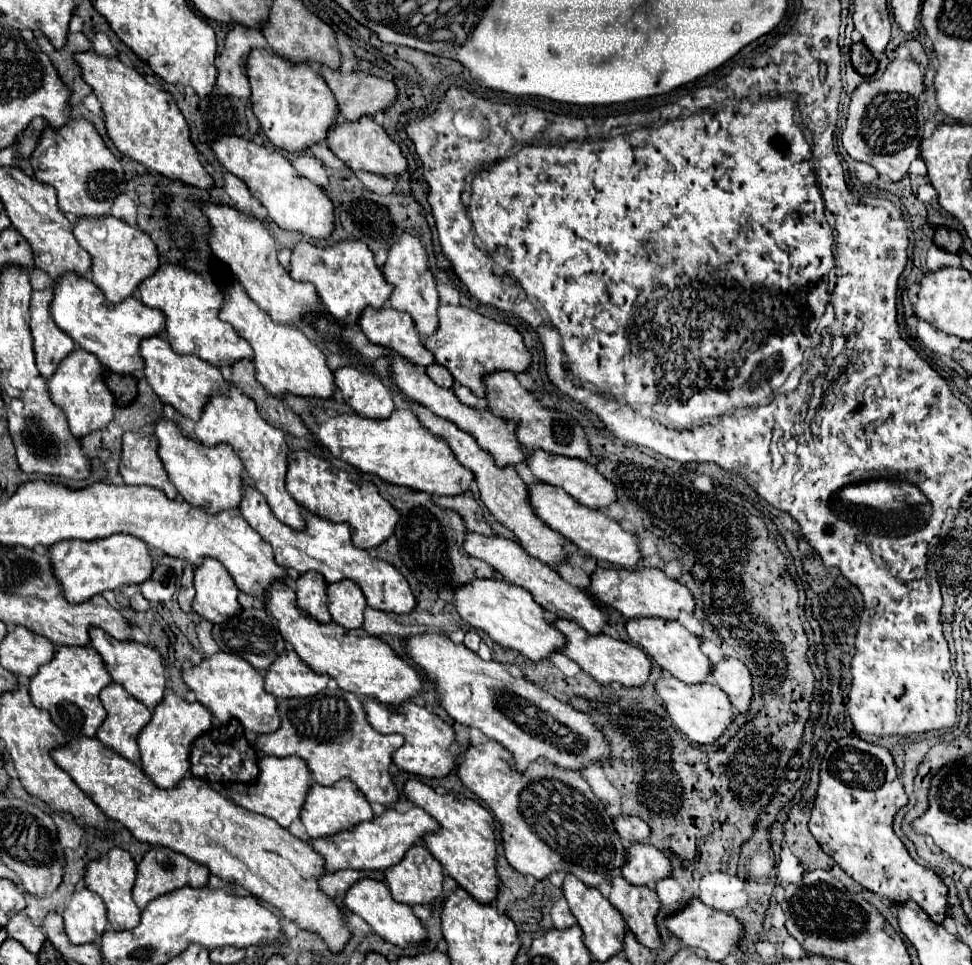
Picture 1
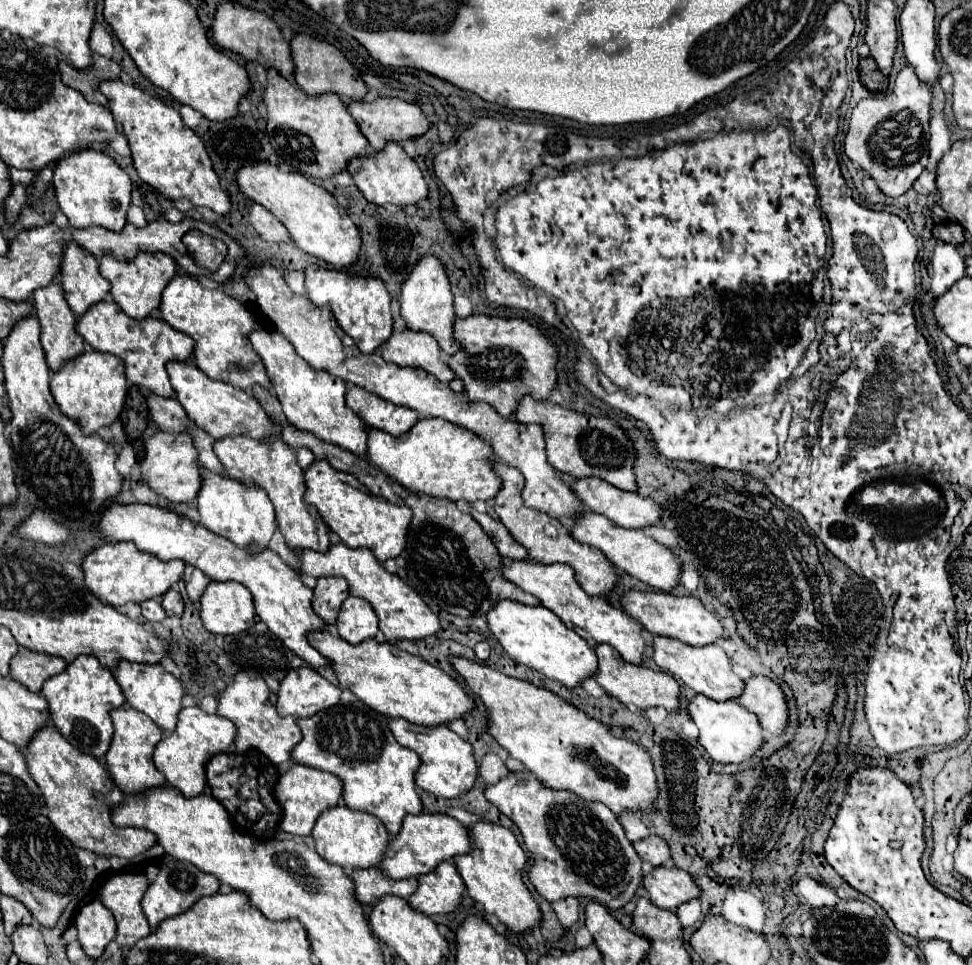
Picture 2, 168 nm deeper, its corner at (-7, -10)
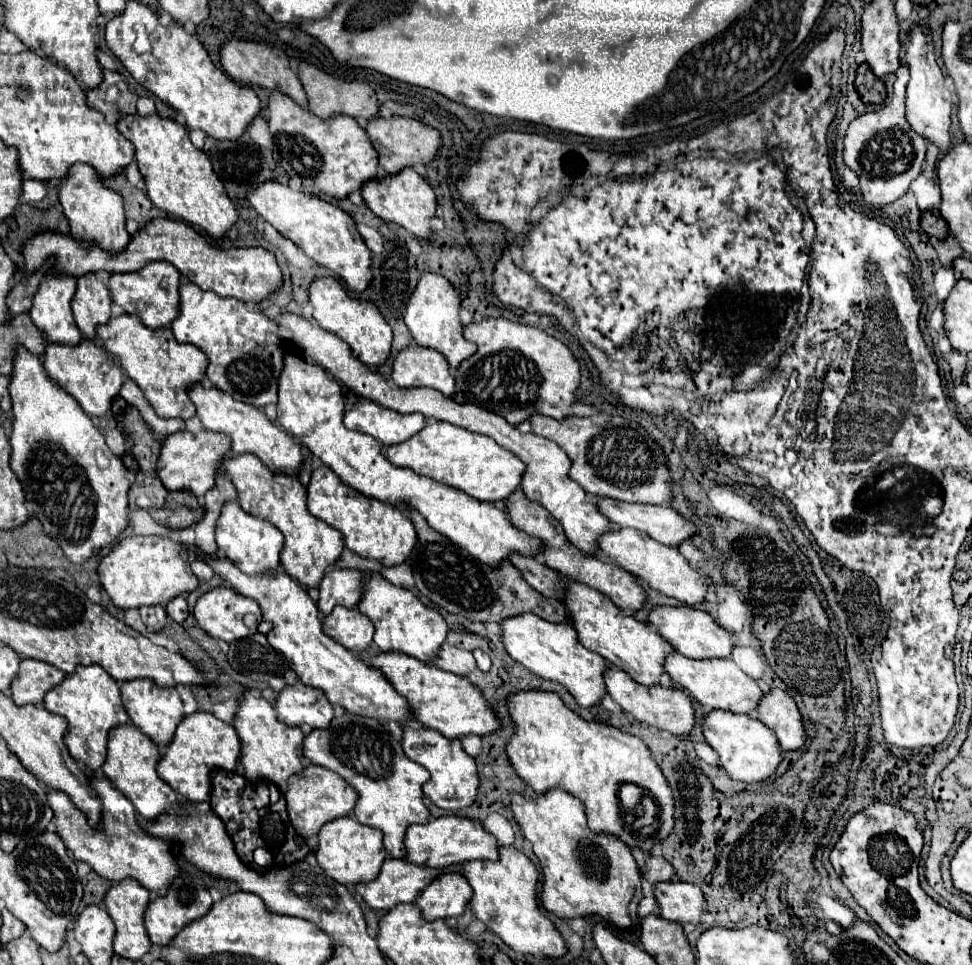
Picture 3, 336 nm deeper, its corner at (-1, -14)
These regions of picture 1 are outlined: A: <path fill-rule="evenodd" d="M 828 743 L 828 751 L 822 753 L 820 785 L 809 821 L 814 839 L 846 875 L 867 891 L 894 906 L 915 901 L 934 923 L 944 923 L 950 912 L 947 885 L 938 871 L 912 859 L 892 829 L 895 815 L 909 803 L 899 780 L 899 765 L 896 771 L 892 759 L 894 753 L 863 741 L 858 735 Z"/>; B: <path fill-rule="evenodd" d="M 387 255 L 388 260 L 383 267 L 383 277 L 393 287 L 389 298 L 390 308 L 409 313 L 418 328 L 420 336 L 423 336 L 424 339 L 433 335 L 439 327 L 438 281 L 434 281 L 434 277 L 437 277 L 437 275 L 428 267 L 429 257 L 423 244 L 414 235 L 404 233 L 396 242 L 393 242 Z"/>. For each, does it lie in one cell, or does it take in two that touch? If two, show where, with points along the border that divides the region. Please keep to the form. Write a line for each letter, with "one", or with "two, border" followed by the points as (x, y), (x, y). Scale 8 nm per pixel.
A: one
B: one

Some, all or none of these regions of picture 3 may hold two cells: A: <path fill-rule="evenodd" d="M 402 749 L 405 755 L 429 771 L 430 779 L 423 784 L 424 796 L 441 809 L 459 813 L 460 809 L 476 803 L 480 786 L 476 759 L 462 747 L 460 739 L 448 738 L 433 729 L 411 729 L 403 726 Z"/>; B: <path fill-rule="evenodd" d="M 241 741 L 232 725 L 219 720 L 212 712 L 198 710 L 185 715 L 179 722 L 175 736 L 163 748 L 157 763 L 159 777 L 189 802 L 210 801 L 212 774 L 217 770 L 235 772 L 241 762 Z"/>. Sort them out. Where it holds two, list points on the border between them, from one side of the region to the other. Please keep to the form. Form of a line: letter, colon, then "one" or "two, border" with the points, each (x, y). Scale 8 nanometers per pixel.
A: one
B: one

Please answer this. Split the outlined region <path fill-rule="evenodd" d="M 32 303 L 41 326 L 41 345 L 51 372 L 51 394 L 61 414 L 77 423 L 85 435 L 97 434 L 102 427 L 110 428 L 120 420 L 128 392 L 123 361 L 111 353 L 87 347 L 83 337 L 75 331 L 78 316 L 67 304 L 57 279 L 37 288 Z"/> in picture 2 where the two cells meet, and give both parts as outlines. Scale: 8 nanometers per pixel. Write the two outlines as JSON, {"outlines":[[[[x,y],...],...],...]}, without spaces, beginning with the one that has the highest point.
{"outlines":[[[[54,279],[45,287],[37,288],[33,293],[32,303],[34,313],[41,326],[41,345],[45,350],[47,366],[49,366],[50,372],[54,373],[61,370],[61,367],[64,367],[65,364],[70,364],[83,352],[86,352],[88,347],[83,337],[75,331],[78,316],[73,313],[69,304],[67,304],[63,289],[57,279]]],[[[88,348],[86,352],[83,352],[70,364],[65,364],[64,367],[61,367],[61,370],[51,373],[50,390],[61,414],[77,423],[85,435],[93,435],[97,434],[102,427],[110,428],[117,420],[120,420],[128,392],[127,383],[125,366],[119,357]]]]}

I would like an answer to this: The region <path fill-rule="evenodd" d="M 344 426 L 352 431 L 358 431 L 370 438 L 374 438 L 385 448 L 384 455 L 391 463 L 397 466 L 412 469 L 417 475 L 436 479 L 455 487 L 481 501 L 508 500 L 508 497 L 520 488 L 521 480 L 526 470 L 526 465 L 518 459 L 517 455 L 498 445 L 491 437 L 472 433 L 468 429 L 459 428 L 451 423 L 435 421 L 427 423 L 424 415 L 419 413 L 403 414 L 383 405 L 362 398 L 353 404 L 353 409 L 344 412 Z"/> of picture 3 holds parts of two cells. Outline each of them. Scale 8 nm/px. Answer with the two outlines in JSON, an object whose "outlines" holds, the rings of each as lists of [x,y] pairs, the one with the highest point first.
{"outlines":[[[[362,398],[353,409],[344,412],[344,426],[381,443],[384,448],[408,442],[427,424],[419,413],[403,414]]],[[[444,421],[427,423],[408,442],[386,448],[384,455],[397,466],[446,483],[481,501],[508,500],[520,488],[526,470],[525,463],[517,455],[498,445],[491,437]]]]}

